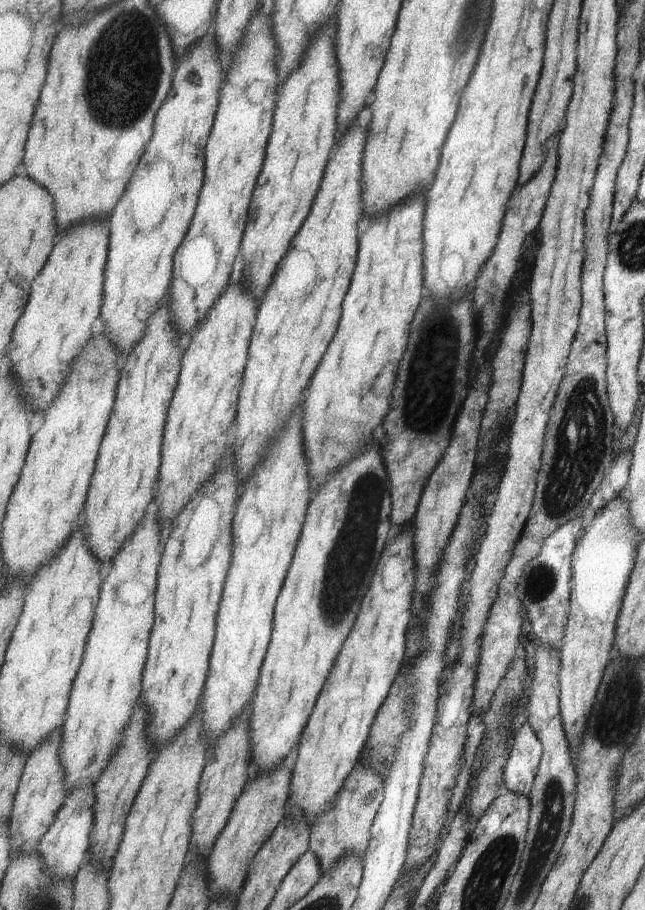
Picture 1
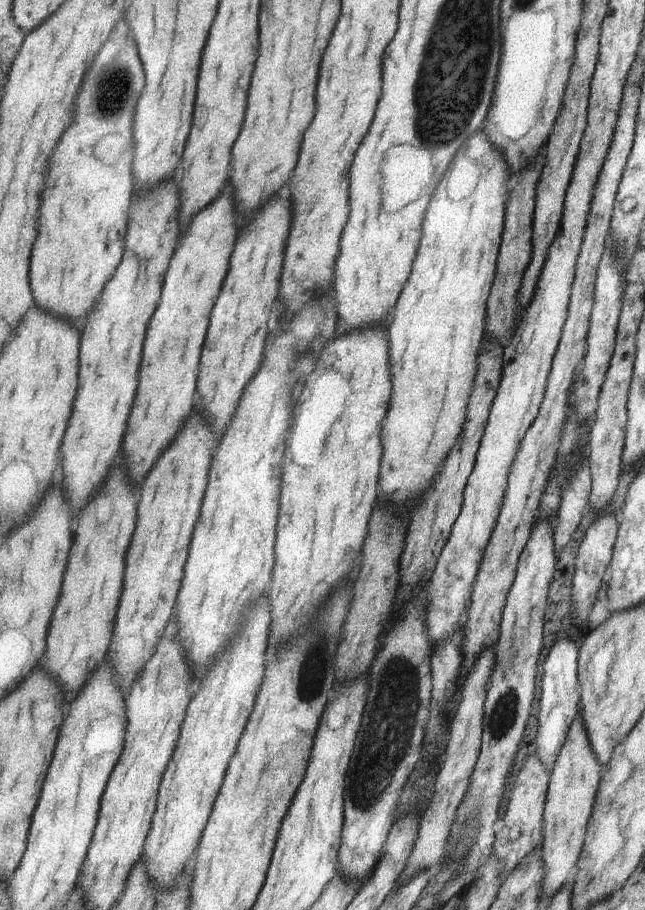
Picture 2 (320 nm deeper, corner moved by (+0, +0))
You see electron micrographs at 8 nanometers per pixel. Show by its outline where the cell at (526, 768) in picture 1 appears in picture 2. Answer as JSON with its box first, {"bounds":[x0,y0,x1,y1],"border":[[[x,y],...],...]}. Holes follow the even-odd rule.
{"bounds":[493,750,551,877],"border":[[[535,750],[534,754],[528,756],[518,774],[511,793],[507,795],[508,805],[504,821],[504,834],[497,837],[493,854],[496,855],[500,864],[500,876],[507,877],[517,868],[517,865],[528,857],[544,840],[544,808],[548,798],[548,786],[551,773]]]}

